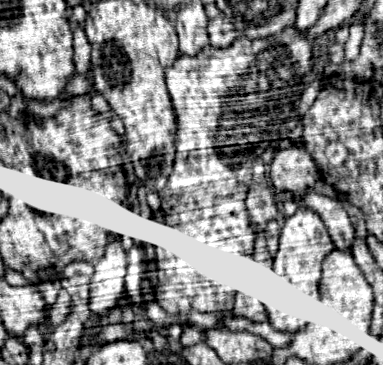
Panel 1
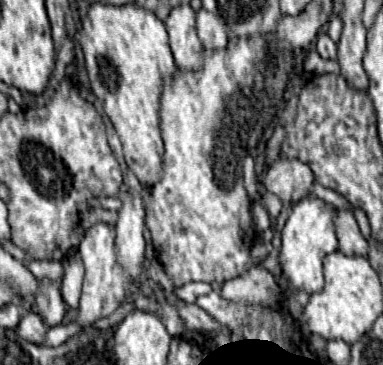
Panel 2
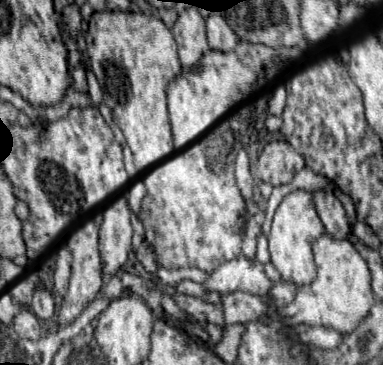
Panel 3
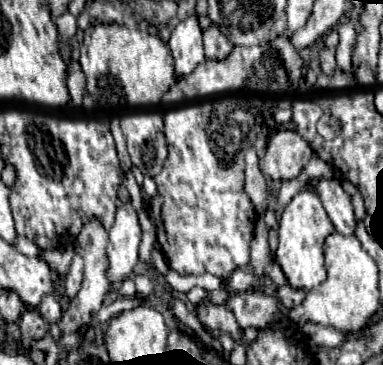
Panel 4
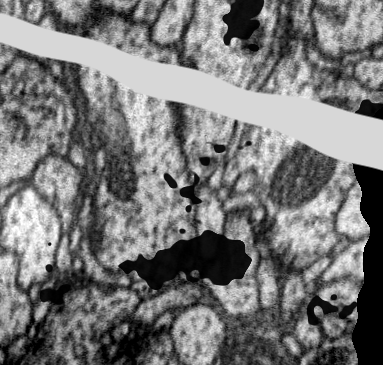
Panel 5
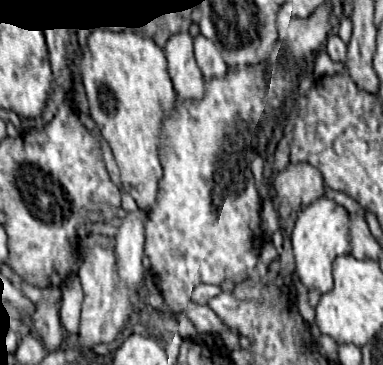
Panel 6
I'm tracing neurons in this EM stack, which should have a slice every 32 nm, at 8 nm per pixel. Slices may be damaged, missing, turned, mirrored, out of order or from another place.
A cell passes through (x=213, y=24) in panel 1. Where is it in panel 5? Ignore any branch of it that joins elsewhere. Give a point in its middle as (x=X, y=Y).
(x=148, y=9)

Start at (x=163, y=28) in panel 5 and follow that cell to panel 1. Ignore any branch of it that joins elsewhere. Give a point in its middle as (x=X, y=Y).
(x=192, y=27)

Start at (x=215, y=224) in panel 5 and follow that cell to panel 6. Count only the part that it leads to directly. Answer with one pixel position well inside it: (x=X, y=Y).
(x=130, y=242)

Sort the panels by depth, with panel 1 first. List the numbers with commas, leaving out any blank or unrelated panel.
1, 4, 3, 2, 6, 5

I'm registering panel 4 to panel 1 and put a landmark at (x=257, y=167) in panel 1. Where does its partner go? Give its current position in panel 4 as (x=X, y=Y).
(x=252, y=156)

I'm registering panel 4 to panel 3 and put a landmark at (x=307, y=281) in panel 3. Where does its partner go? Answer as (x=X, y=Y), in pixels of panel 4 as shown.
(x=316, y=282)

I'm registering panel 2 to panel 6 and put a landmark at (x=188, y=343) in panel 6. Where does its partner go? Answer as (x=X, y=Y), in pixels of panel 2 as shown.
(x=178, y=341)

